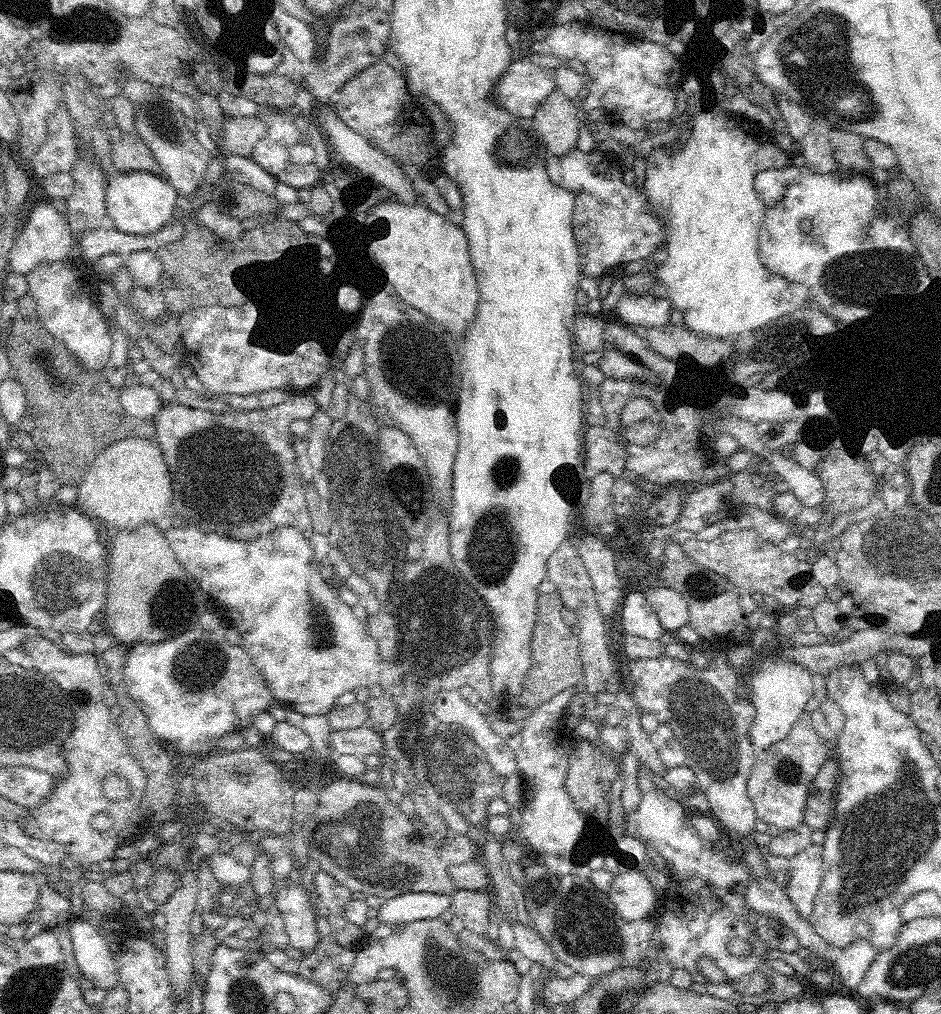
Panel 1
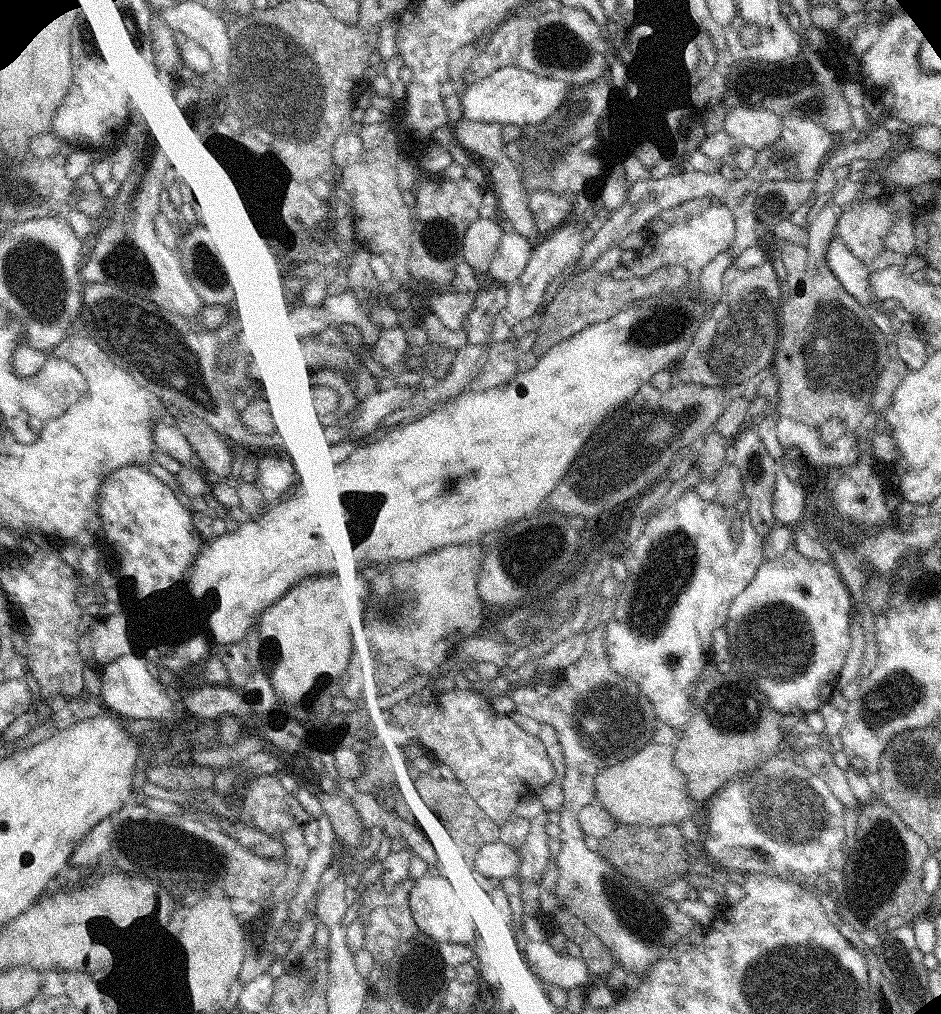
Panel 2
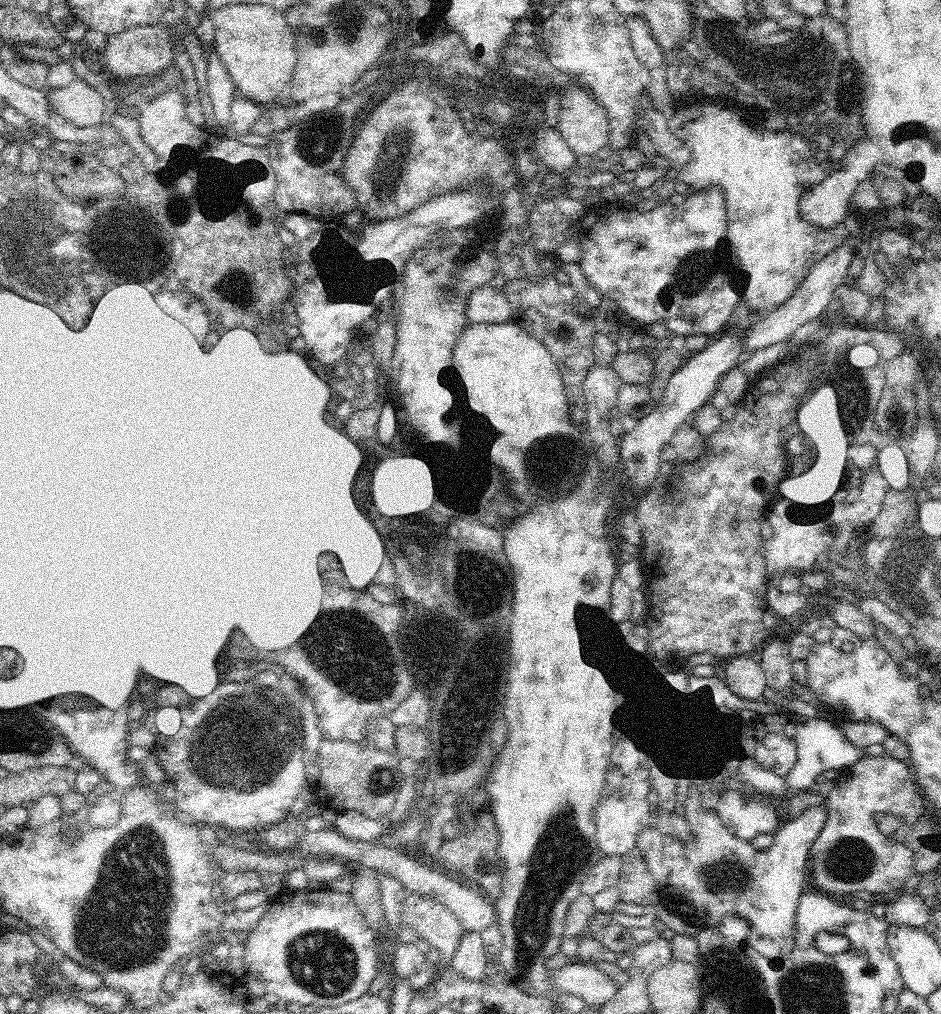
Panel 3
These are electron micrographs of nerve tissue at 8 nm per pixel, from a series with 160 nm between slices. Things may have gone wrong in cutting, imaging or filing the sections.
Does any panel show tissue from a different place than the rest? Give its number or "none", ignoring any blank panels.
none

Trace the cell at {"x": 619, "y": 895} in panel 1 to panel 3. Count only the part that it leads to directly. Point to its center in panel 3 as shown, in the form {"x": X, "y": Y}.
{"x": 674, "y": 989}

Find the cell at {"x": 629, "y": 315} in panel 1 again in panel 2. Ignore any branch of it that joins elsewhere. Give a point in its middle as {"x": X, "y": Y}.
{"x": 170, "y": 440}

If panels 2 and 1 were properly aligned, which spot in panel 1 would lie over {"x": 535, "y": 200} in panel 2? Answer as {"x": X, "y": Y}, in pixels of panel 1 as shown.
{"x": 673, "y": 673}

